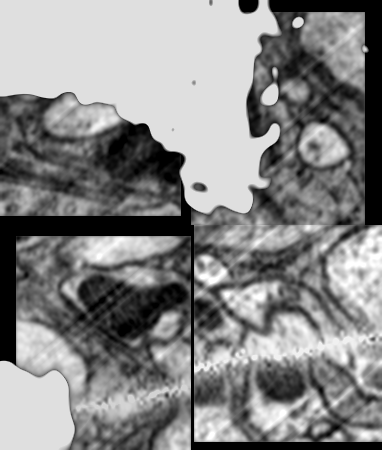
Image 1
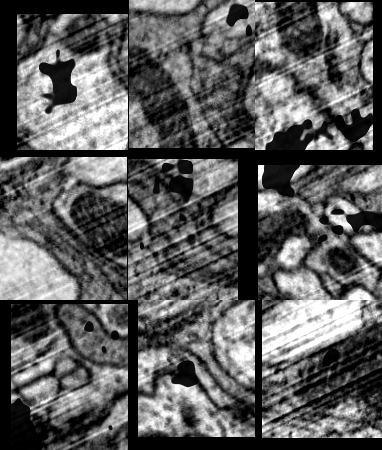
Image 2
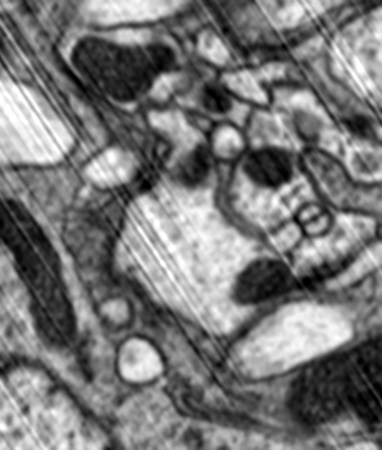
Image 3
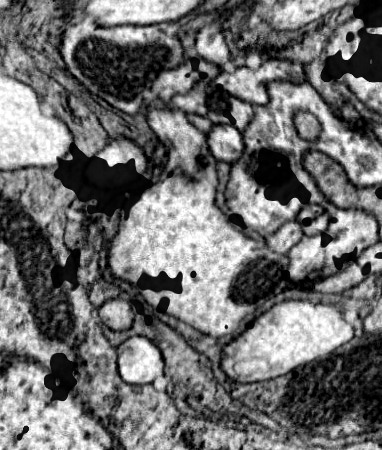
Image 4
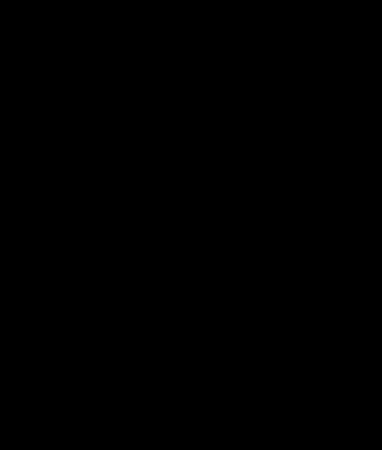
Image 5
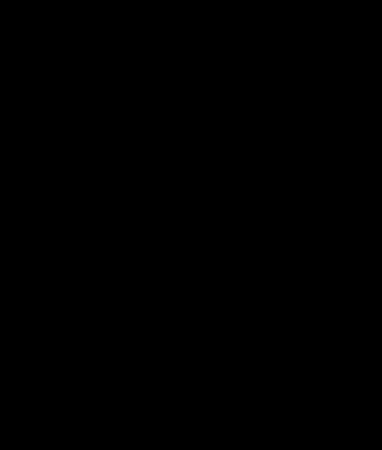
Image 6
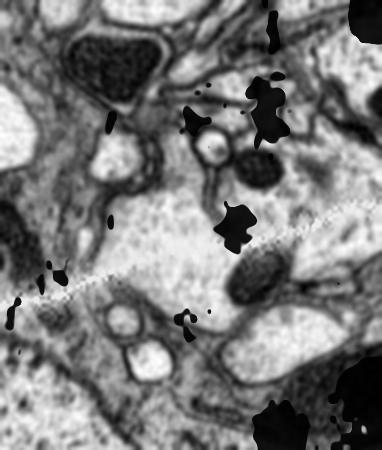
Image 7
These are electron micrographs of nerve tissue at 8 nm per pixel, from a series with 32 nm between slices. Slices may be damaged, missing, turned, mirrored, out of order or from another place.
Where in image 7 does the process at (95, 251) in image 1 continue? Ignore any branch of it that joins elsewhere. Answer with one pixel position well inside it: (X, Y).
(143, 5)

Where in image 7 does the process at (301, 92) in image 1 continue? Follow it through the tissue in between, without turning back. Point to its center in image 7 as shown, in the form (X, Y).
(124, 323)

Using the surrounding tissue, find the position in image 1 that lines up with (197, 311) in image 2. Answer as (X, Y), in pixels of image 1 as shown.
(308, 244)

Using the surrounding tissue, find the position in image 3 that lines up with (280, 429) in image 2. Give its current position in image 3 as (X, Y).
(273, 442)

